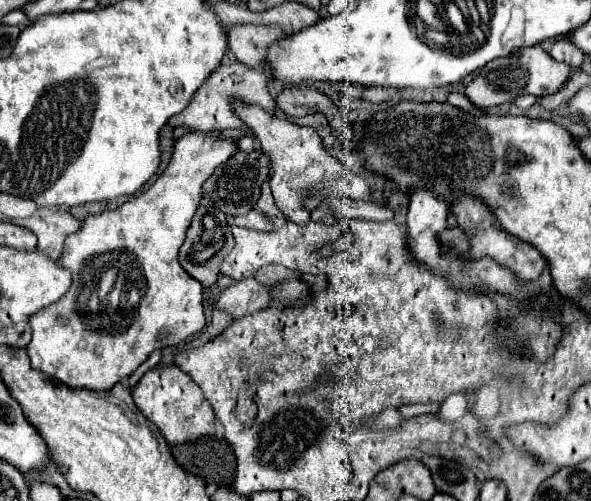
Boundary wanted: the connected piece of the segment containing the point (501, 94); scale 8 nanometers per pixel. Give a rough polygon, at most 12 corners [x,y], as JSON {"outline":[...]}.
{"outline":[[542,47],[488,63],[466,87],[488,109],[556,93],[570,65]]}

